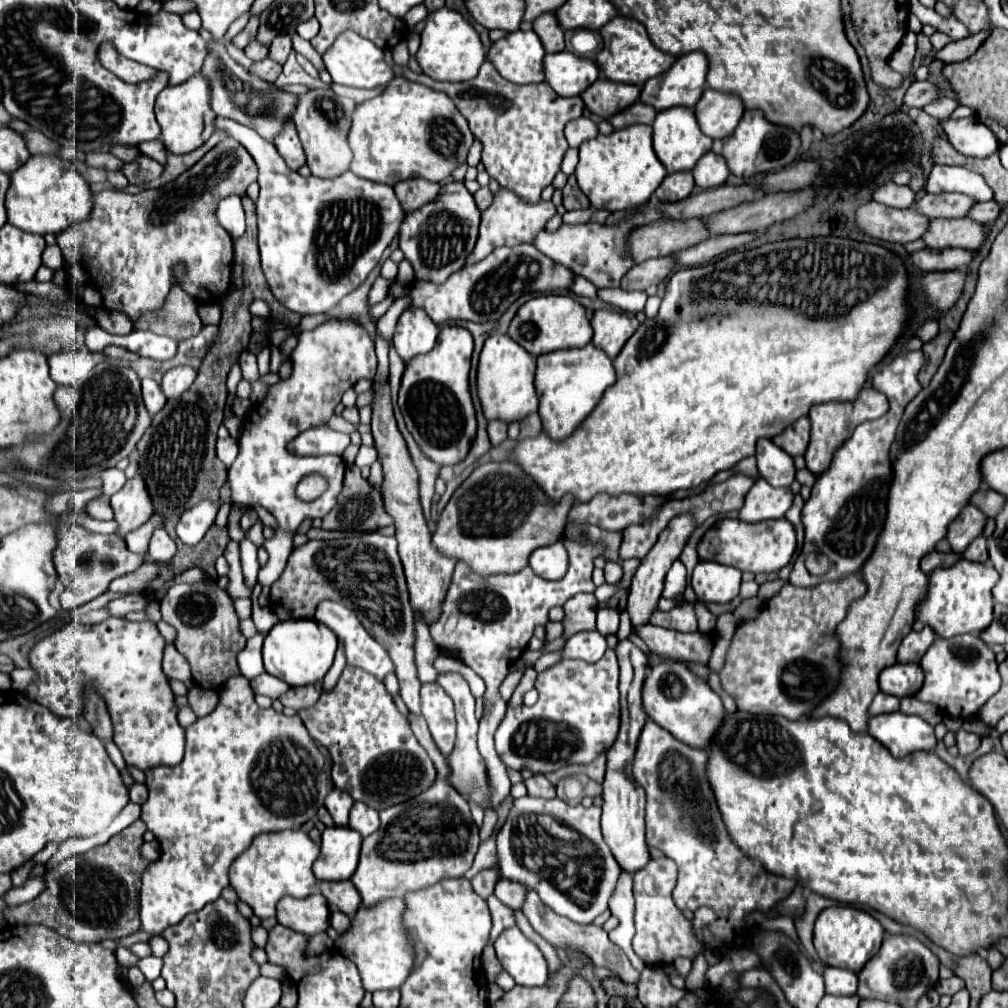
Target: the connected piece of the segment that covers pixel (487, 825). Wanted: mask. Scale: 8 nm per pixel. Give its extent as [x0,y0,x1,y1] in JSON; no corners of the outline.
[480,810,498,838]

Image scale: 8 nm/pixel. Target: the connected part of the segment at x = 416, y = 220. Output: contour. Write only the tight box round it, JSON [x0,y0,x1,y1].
[400,182,480,282]

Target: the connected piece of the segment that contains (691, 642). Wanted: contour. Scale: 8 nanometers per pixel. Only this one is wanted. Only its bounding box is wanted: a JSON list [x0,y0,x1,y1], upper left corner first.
[632,624,710,664]

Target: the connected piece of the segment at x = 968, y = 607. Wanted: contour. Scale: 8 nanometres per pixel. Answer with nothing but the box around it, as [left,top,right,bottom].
[914,558,1000,638]

